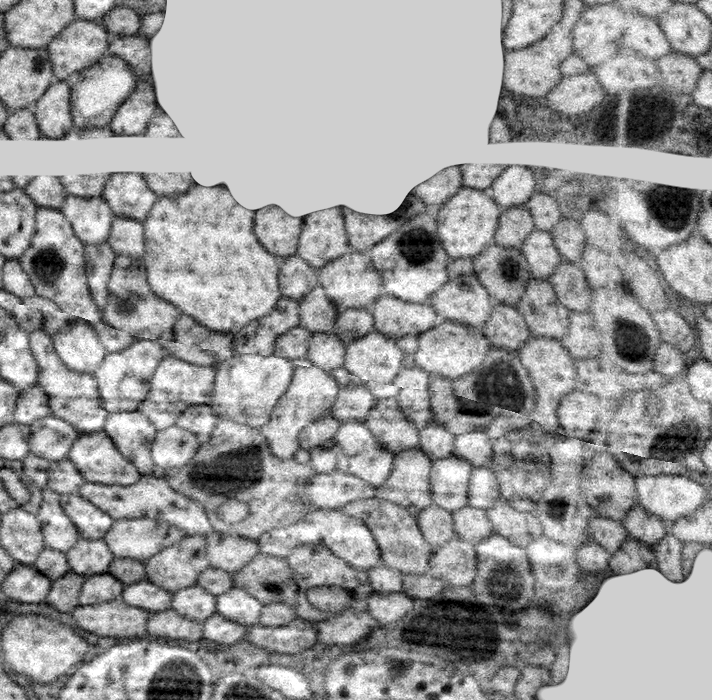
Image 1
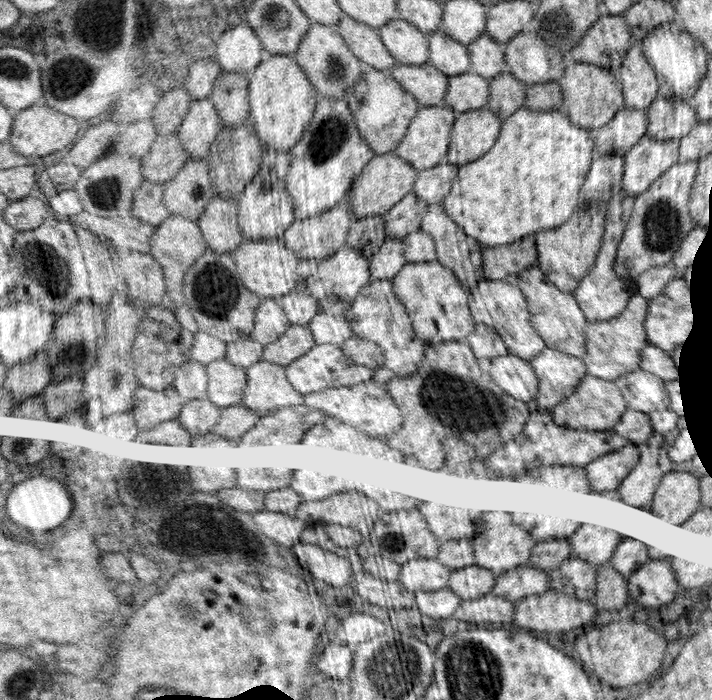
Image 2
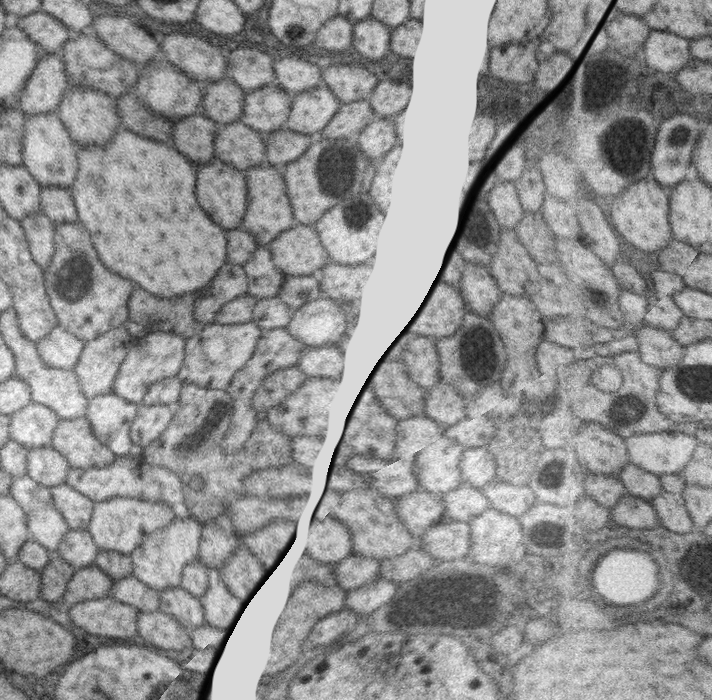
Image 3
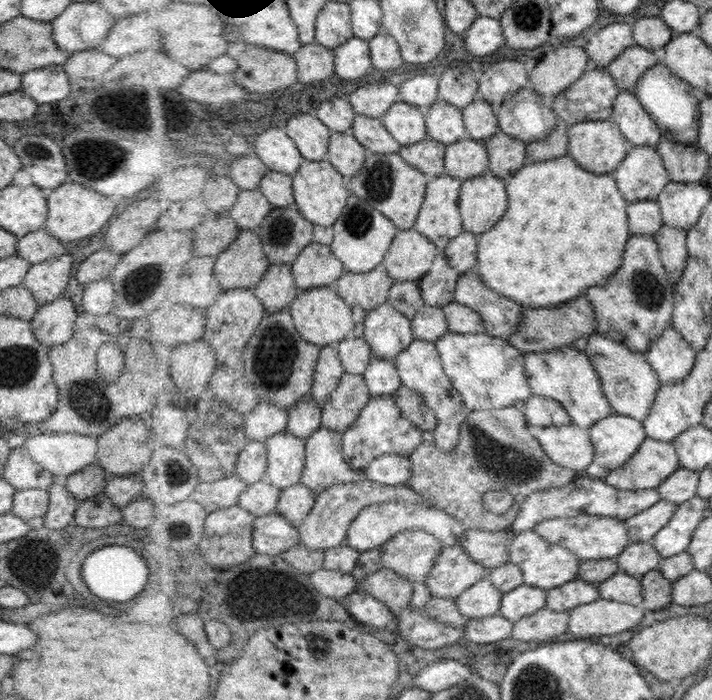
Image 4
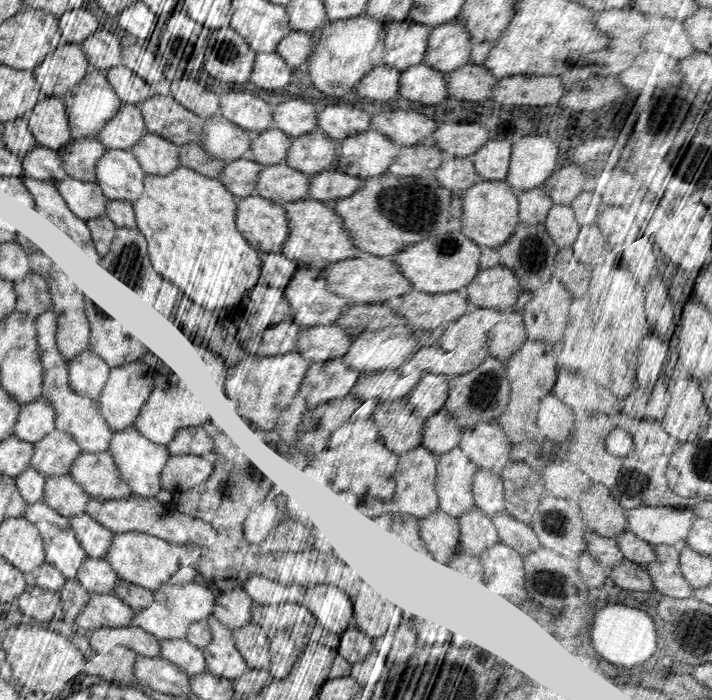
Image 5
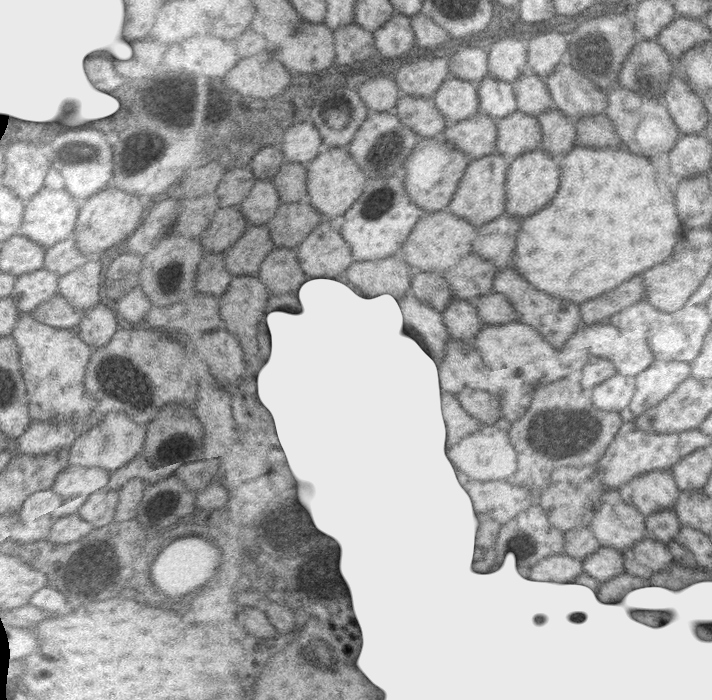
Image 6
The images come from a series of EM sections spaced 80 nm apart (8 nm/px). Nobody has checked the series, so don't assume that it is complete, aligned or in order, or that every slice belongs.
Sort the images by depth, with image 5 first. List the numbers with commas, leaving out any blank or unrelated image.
5, 3, 4, 1, 2, 6

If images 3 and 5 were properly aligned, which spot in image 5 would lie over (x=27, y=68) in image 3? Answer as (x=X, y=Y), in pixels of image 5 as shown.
(x=109, y=115)

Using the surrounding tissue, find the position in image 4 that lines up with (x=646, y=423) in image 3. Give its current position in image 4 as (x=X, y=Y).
(x=74, y=419)

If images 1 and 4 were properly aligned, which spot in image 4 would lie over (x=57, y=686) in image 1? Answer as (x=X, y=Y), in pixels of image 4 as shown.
(x=652, y=687)

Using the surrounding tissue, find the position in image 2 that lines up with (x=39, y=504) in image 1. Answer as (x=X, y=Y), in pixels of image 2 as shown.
(x=662, y=457)

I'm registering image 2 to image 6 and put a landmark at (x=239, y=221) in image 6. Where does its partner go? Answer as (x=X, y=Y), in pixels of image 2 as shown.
(x=178, y=154)

